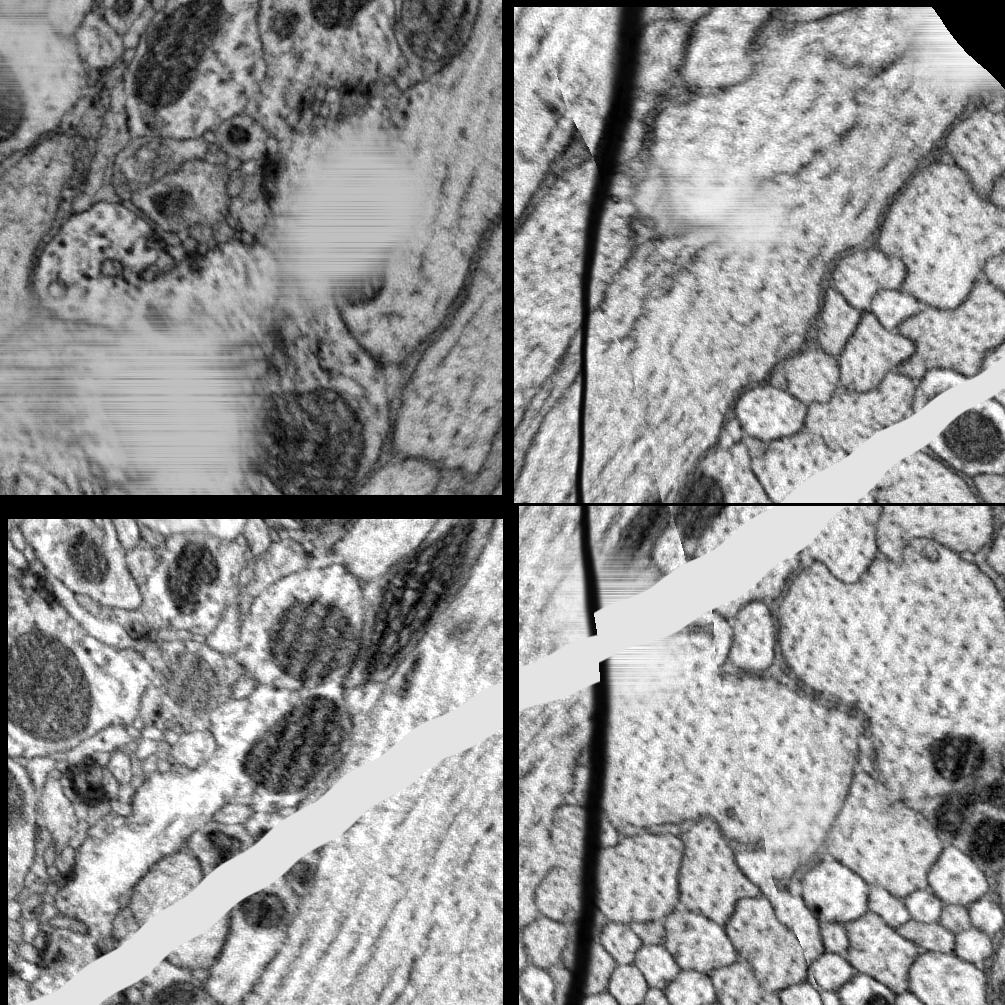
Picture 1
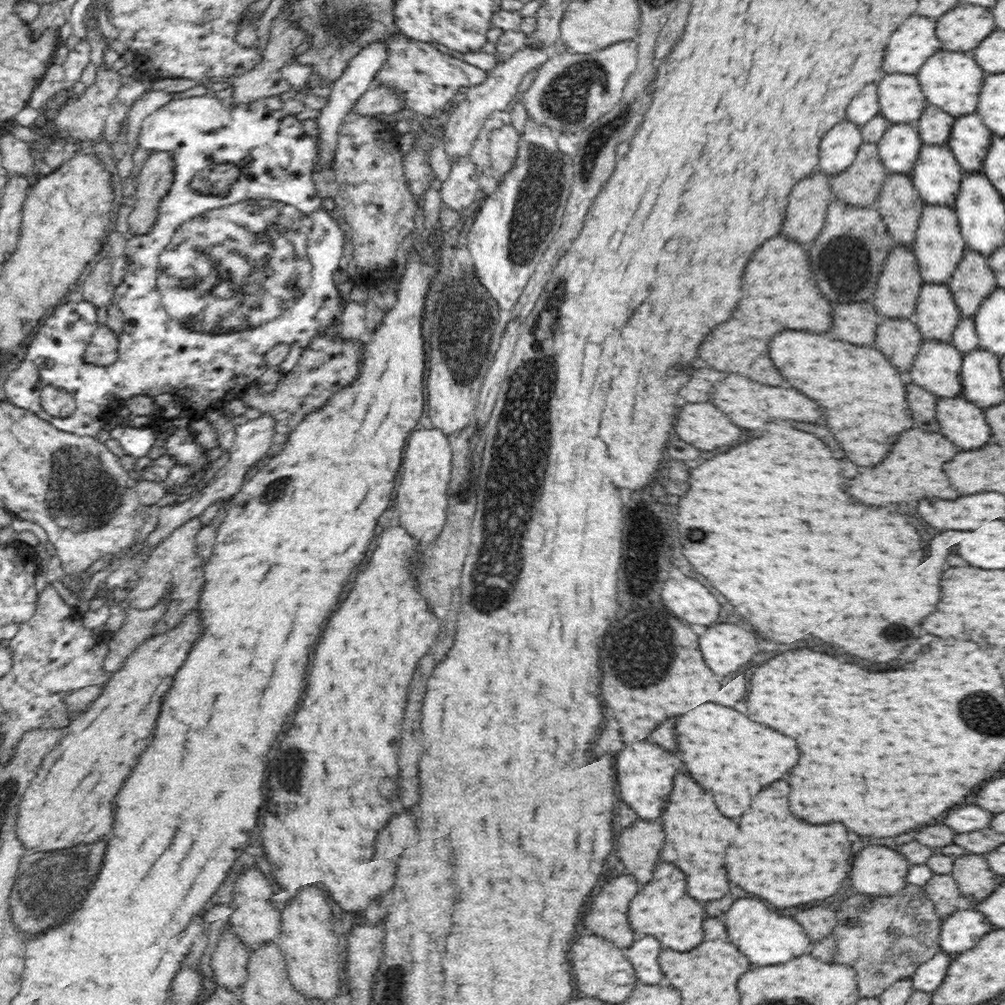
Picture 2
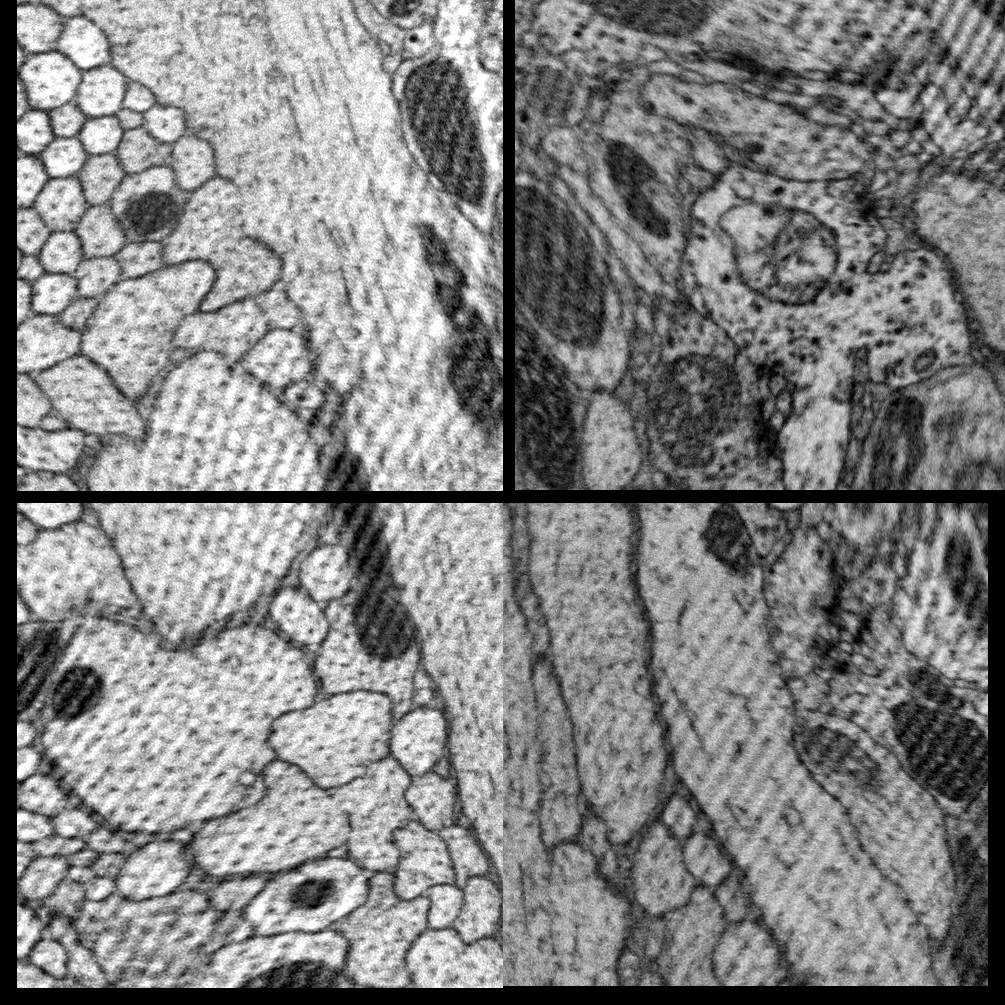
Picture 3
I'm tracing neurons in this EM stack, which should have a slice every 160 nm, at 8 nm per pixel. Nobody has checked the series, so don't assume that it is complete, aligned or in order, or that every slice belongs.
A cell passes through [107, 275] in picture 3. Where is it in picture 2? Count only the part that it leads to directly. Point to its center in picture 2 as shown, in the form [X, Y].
[900, 343]

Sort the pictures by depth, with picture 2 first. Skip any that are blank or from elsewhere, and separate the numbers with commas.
2, 3, 1

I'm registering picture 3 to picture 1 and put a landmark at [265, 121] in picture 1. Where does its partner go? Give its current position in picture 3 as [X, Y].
[865, 604]

